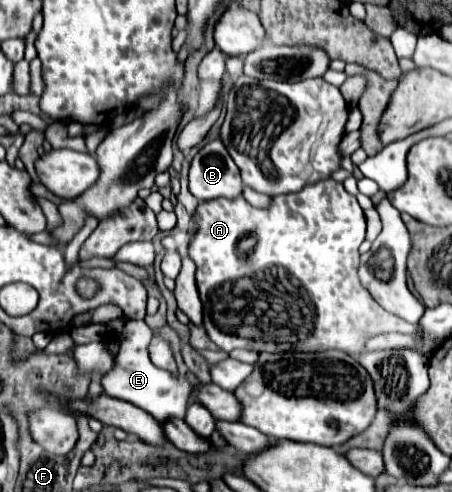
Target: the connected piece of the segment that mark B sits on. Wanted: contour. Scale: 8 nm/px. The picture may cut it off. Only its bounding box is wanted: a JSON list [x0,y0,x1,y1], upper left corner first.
[190,140,242,200]

